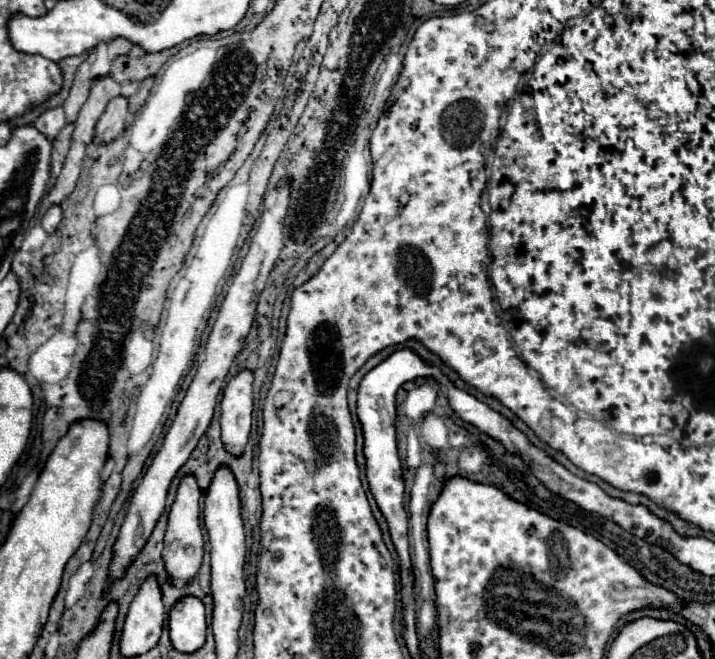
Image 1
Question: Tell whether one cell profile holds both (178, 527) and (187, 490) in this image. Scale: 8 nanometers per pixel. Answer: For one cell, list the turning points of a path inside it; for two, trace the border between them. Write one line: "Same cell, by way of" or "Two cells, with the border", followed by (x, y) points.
Same cell, by way of (179, 509)

